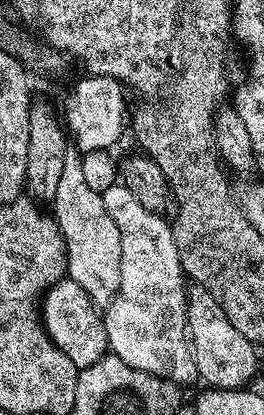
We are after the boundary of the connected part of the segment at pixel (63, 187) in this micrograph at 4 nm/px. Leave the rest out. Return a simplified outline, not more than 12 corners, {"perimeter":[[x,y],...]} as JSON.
{"perimeter":[[80,162],[51,210],[68,278],[97,309],[121,285],[121,235]]}

